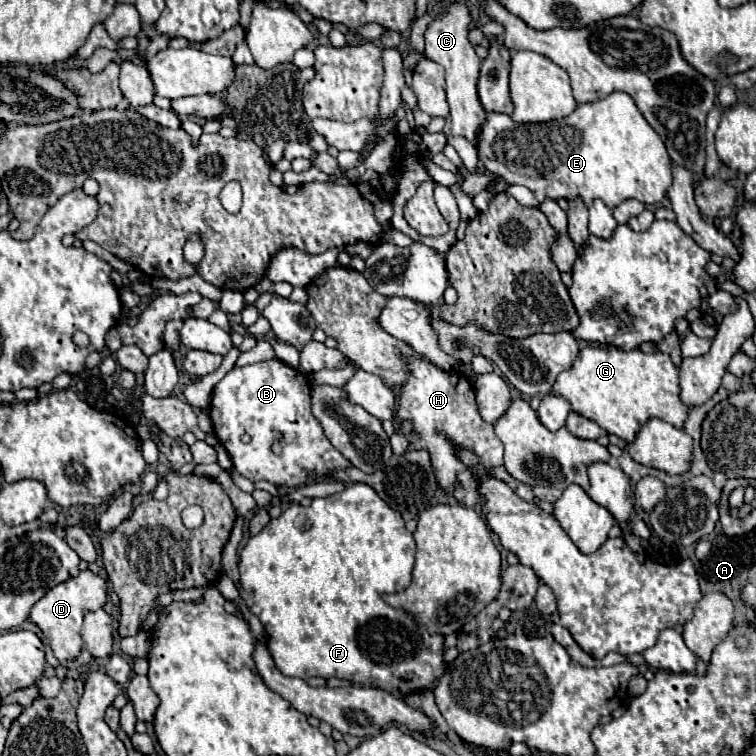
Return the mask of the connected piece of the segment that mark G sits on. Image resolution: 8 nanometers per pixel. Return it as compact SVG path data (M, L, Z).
M587 346L579 352L575 364L569 370L559 374L559 378L553 386L553 394L567 398L571 402L573 412L597 422L609 434L619 436L627 444L631 444L637 438L639 428L649 418L661 418L661 420L673 424L675 428L681 428L689 416L689 410L691 410L679 398L679 368L673 364L669 354L663 354L659 350L645 354L641 350L629 350L627 352L627 350L613 348L613 346L595 346L595 348Z

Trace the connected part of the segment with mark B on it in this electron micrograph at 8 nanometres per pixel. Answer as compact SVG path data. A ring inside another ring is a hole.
M277 358L243 368L235 366L227 372L213 388L209 410L213 430L231 456L233 472L251 482L267 480L277 488L297 488L309 480L329 480L335 470L351 468L313 418L309 392L307 376ZM243 434L251 436L249 444L241 442ZM273 442L281 444L281 454L273 452Z

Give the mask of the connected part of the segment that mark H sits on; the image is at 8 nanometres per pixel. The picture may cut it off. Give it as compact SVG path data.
M413 356L407 362L407 368L411 370L411 378L405 382L401 394L399 394L399 418L401 420L413 420L413 430L427 442L427 450L431 454L431 464L435 468L435 476L439 486L451 494L455 486L455 474L459 470L465 470L465 464L461 464L453 454L453 444L473 450L481 456L481 462L487 468L495 468L503 464L503 444L493 434L493 424L487 424L481 420L477 412L475 402L475 390L473 384L459 372L443 372L437 366L433 366L429 360L419 360Z

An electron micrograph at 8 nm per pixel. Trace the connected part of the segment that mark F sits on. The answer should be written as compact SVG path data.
M349 484L341 494L331 494L331 496L325 496L325 498L313 498L313 502L309 506L291 504L279 518L271 520L259 534L255 534L255 536L251 536L247 540L247 544L243 546L243 550L239 554L239 574L241 574L239 596L243 598L245 606L265 626L269 652L271 652L271 656L275 660L275 666L285 676L297 676L301 680L307 680L311 676L339 678L339 680L349 680L349 682L359 684L359 686L375 686L375 688L387 690L391 694L405 696L405 694L411 694L413 692L415 680L417 680L417 692L433 690L437 686L437 682L441 680L441 676L445 674L445 668L447 668L447 662L443 658L443 654L445 654L445 646L443 646L445 636L441 636L441 634L429 634L429 630L425 626L417 624L413 616L409 616L403 610L397 610L397 608L389 606L383 600L383 594L405 590L411 584L413 564L415 564L415 540L413 540L413 534L405 528L405 522L403 522L401 514L395 512L395 510L391 510L375 494L375 490L371 486L367 486L367 484Z

